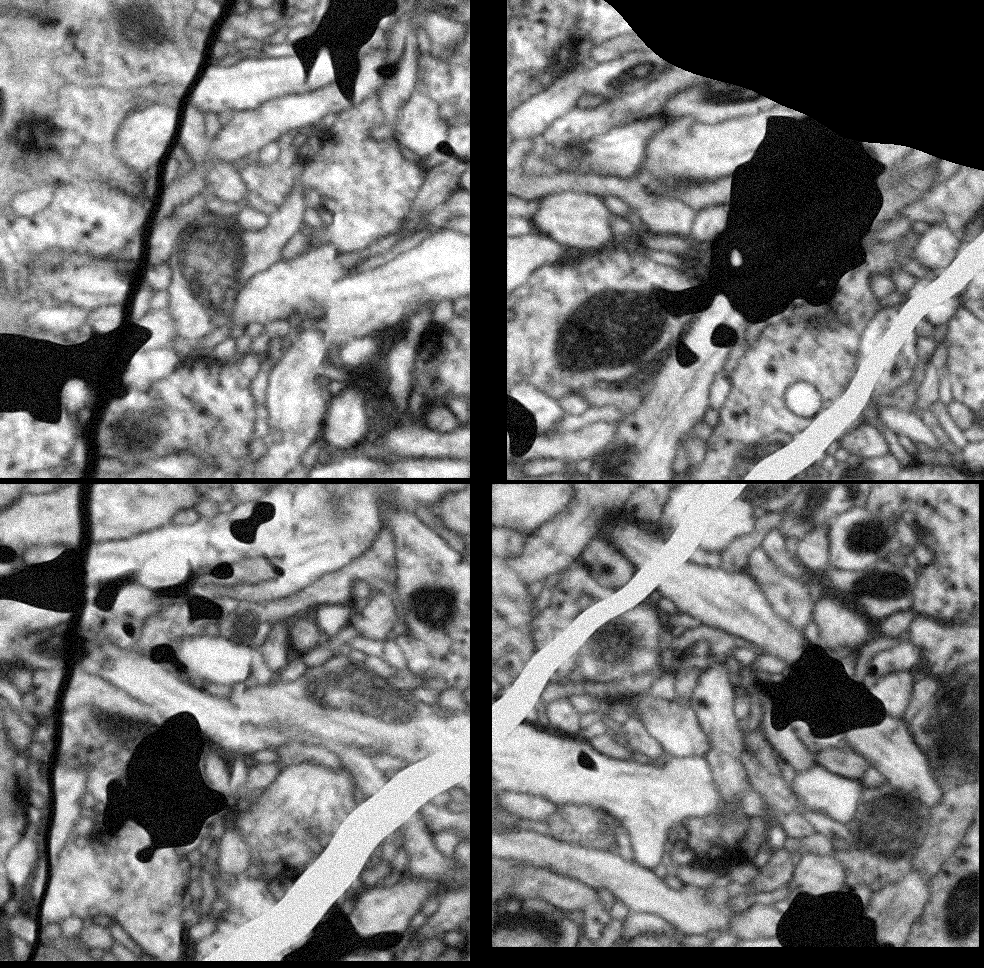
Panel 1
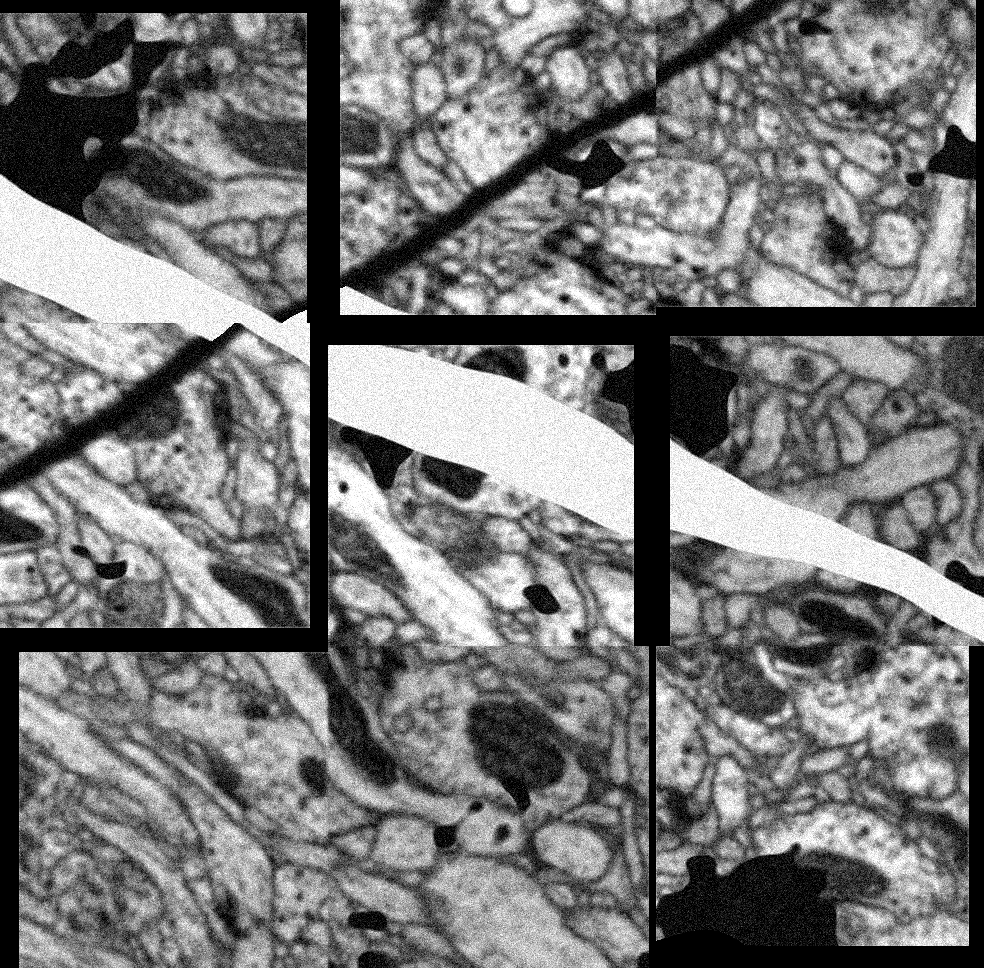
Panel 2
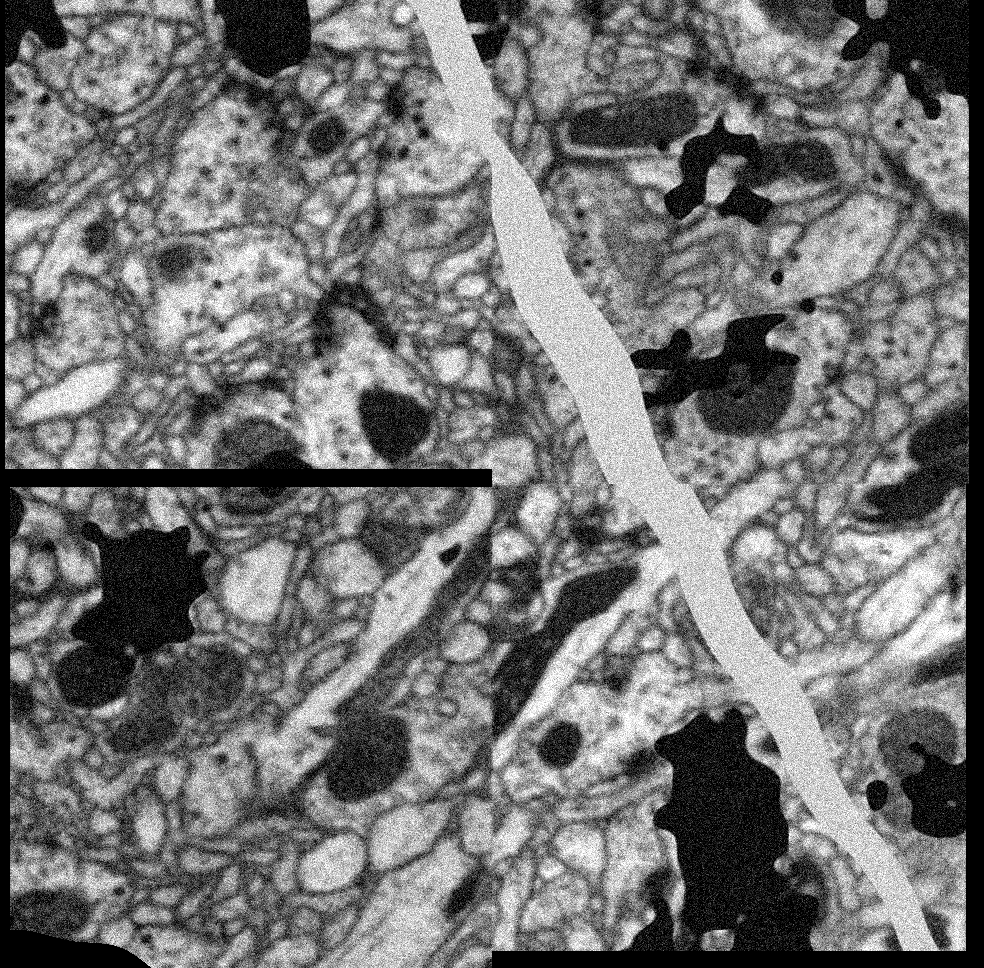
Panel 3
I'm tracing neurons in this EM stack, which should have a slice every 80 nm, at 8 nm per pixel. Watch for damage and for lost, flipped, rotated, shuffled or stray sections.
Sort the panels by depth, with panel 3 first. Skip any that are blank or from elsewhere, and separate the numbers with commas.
3, 2, 1

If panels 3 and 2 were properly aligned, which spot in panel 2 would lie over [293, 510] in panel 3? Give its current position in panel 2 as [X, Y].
[572, 530]

